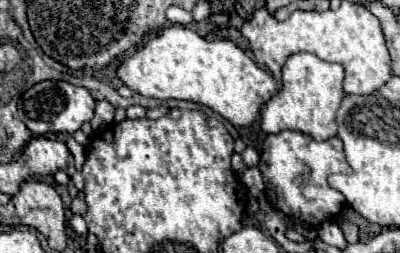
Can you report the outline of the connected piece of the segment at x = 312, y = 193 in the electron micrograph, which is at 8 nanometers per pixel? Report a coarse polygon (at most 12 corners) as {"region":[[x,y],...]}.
{"region":[[283,130],[261,144],[269,202],[309,226],[345,198],[327,176],[345,172],[337,136]]}

